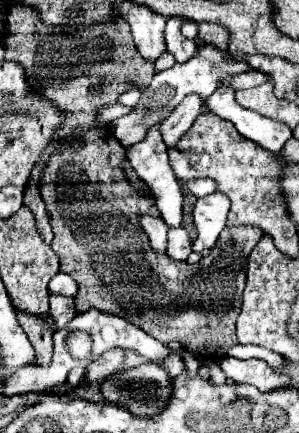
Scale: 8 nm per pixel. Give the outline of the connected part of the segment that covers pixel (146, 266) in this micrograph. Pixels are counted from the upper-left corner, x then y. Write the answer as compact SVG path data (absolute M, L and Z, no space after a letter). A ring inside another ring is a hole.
M90 128L78 136L64 138L50 156L50 160L44 164L38 182L50 218L50 226L54 230L54 240L50 246L60 258L60 272L70 274L78 284L78 292L74 296L76 312L86 312L88 308L94 306L102 312L118 314L120 318L140 326L146 334L150 334L156 340L160 340L160 328L190 328L190 338L188 340L182 338L180 342L184 348L192 352L200 352L192 328L198 328L198 334L236 334L234 322L236 316L240 314L240 298L246 284L246 262L252 248L262 238L260 228L254 226L224 228L216 246L196 266L176 262L166 254L154 254L146 234L140 228L138 214L160 216L160 212L152 202L148 186L136 176L136 172L128 164L124 150L120 148L110 130ZM192 298L222 298L224 302L194 304Z

